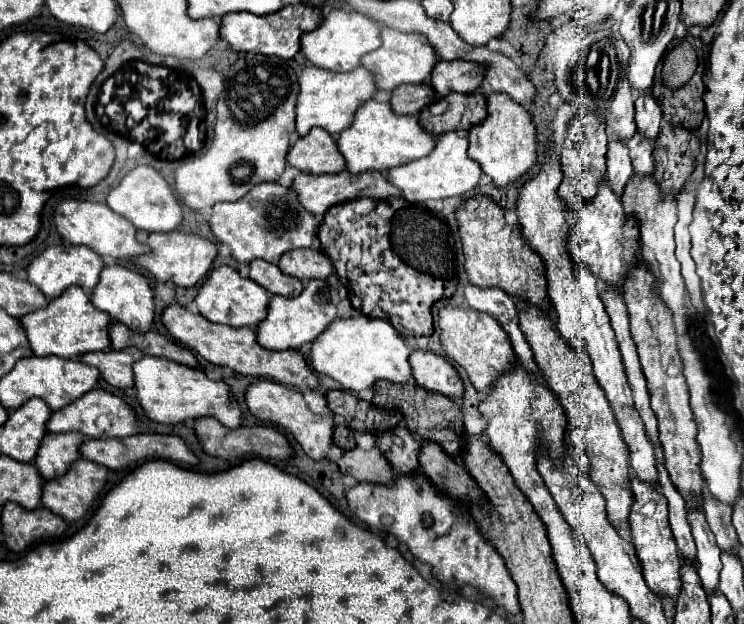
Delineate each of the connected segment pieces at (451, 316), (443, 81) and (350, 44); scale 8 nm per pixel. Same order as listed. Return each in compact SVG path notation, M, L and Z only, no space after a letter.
M444 305L438 309L438 325L442 349L446 351L446 355L462 365L476 391L486 395L490 391L490 385L494 383L494 377L508 371L514 361L512 345L504 329L500 329L500 323L494 317L488 317L488 313Z
M438 61L432 69L430 85L440 97L448 93L474 93L484 79L484 69L468 61Z
M332 7L316 31L302 33L302 55L320 69L330 71L352 71L360 65L360 57L380 47L380 25L370 17L354 11L344 11Z

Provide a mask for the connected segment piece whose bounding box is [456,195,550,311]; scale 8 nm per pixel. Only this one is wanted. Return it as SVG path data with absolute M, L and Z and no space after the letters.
M478 195L466 200L456 209L456 221L458 221L458 231L460 231L460 239L462 239L464 257L466 257L464 267L466 267L466 273L470 277L470 283L480 285L480 287L486 287L486 285L488 287L500 287L508 295L516 295L524 301L530 301L532 305L540 305L540 309L544 309L544 311L550 309L550 303L544 303L544 299L548 299L544 261L528 245L528 241L522 237L520 227L518 225L508 225L504 221L504 209L502 207L498 207L490 197Z

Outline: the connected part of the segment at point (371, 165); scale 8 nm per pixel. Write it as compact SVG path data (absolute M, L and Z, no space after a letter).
M366 101L354 115L350 127L346 127L336 139L338 151L346 159L346 169L350 173L360 171L388 171L392 167L416 161L424 157L434 147L432 135L428 135L420 125L416 115L396 115L390 109L390 103Z

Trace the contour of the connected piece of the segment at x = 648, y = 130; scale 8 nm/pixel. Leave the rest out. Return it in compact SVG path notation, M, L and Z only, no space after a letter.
M652 91L638 95L636 99L636 127L638 131L642 131L646 137L656 139L662 127L662 107L660 103L654 99Z

